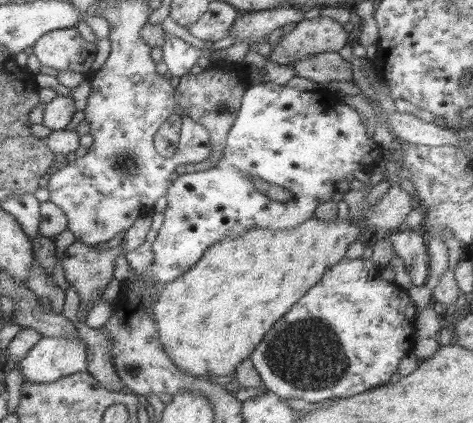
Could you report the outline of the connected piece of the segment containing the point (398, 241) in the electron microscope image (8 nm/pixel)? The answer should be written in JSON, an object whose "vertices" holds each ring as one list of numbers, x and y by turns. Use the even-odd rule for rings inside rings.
{"vertices":[[420,229,397,231,389,237,393,253,409,268,414,286,424,286,429,276,429,255,423,232]]}

